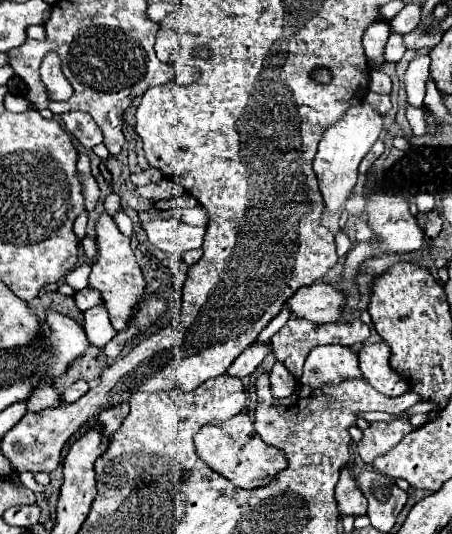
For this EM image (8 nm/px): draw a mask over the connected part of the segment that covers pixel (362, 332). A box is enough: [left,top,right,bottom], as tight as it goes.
[270,317,370,379]

